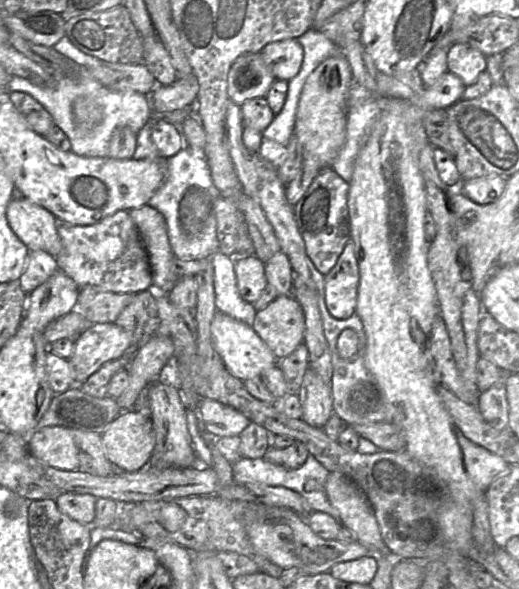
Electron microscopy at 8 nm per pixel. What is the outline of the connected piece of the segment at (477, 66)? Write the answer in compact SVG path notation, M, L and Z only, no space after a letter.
M455 43L447 49L447 66L448 71L461 79L465 86L472 85L476 82L478 76L486 70L486 57L476 48L465 43Z

